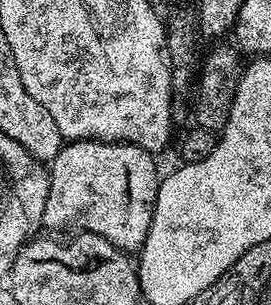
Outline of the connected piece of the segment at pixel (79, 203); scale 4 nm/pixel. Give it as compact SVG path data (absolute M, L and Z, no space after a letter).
M76 139L67 142L60 149L60 153L56 153L54 159L49 160L48 170L50 172L50 184L48 185L48 201L44 205L44 217L42 218L42 227L74 227L78 231L91 231L100 237L104 237L104 241L112 241L112 245L116 245L120 250L127 253L137 253L142 250L144 245L144 237L148 235L148 225L152 225L152 213L156 205L156 197L158 196L158 184L160 182L160 174L158 175L158 167L154 164L155 156L151 152L140 149L131 143L103 143L101 139Z

